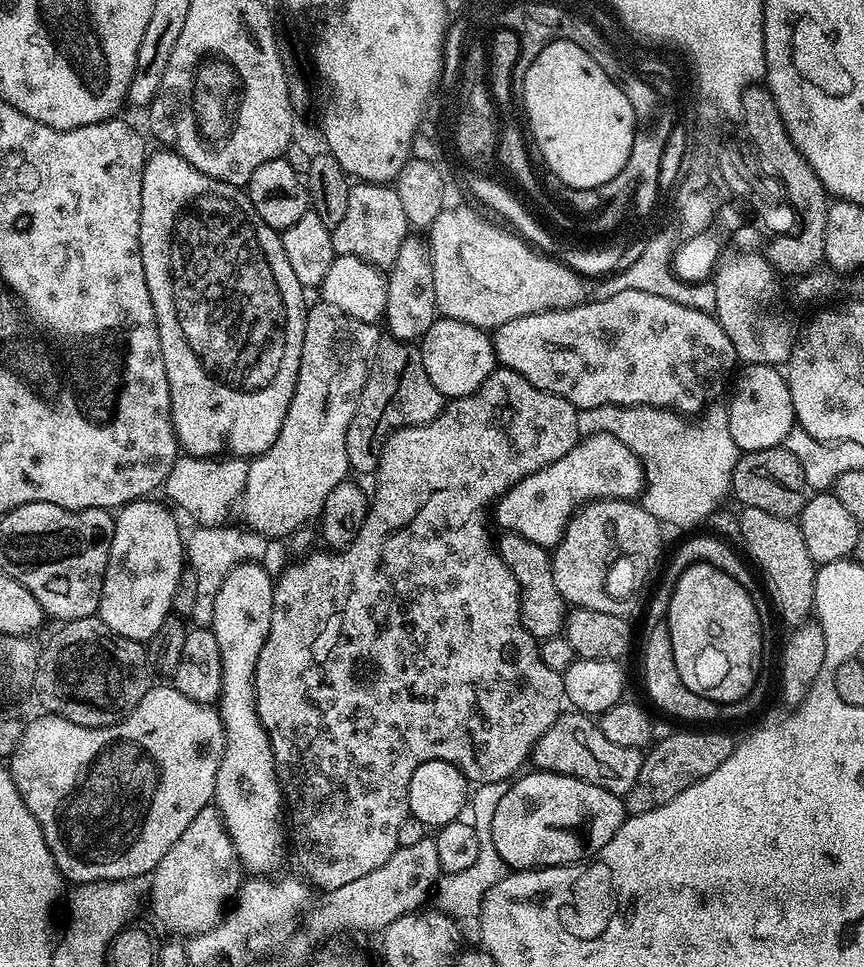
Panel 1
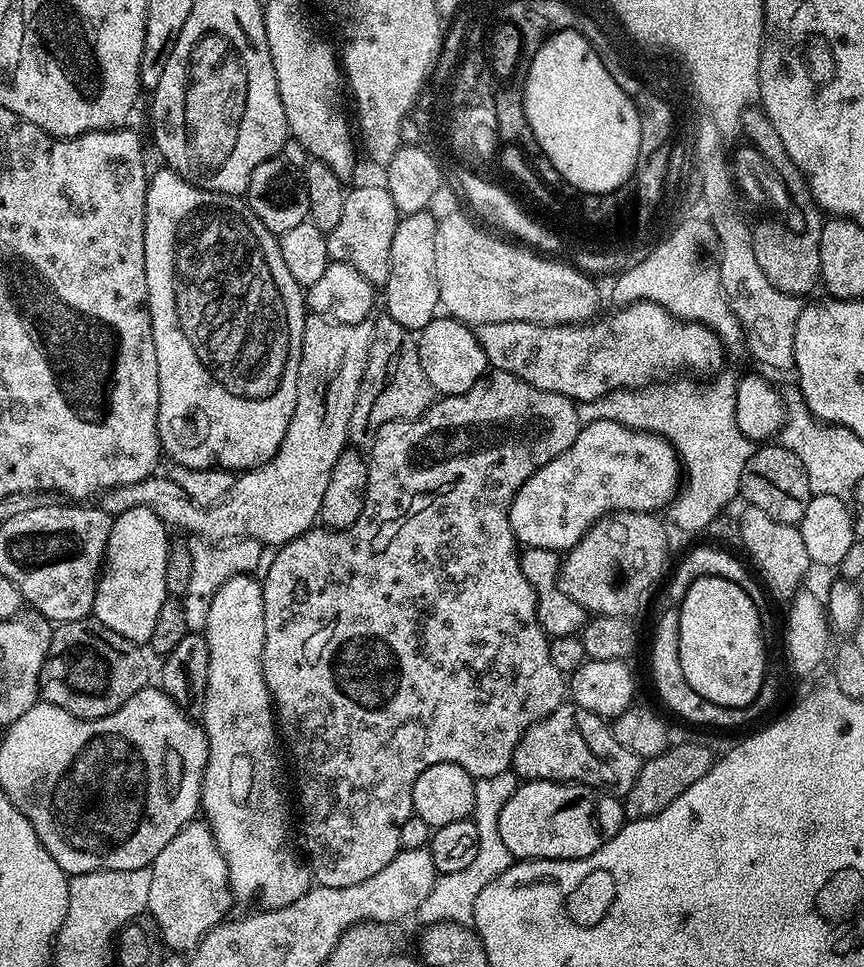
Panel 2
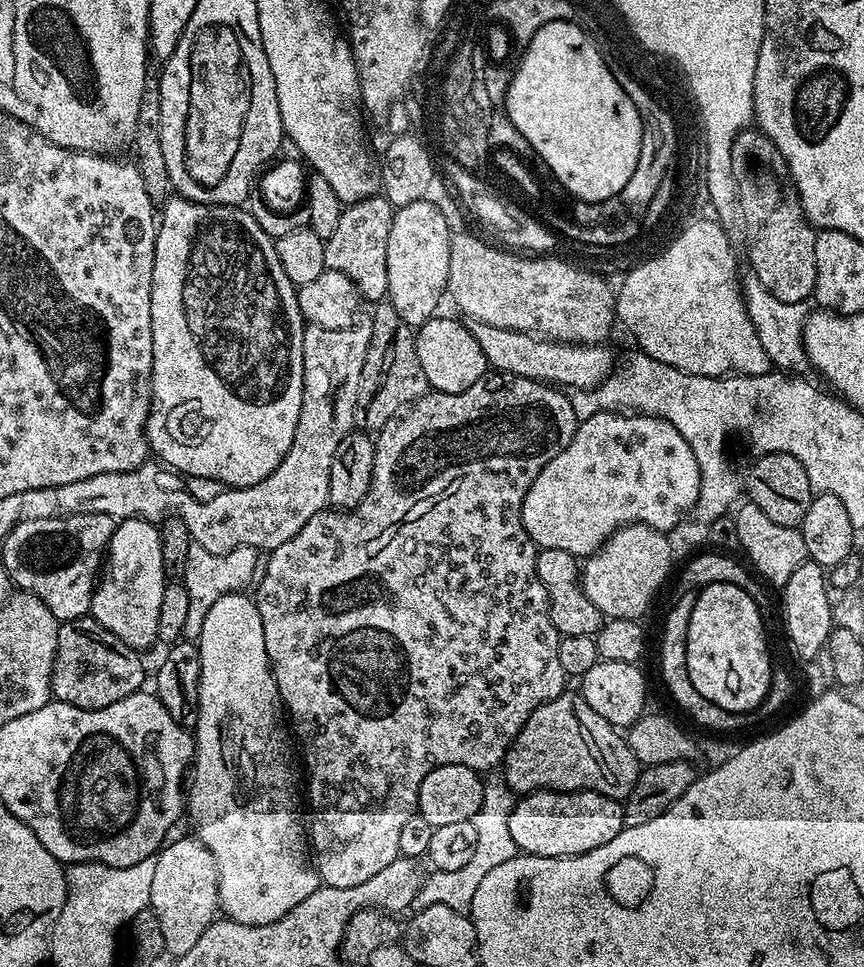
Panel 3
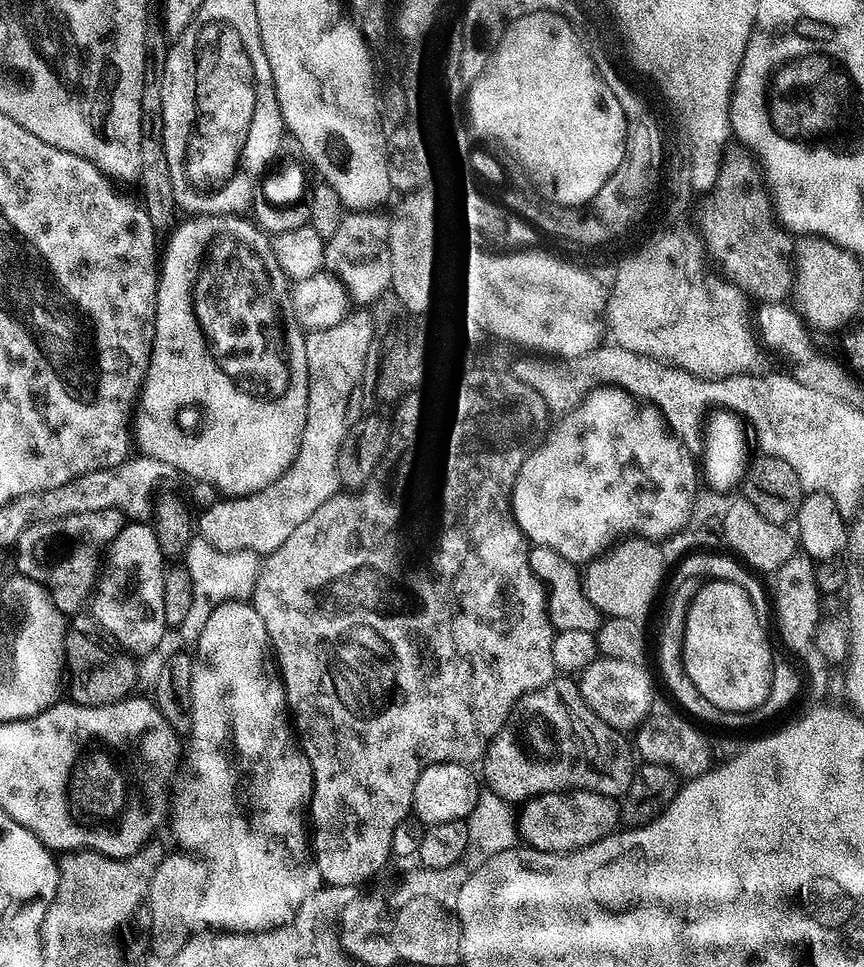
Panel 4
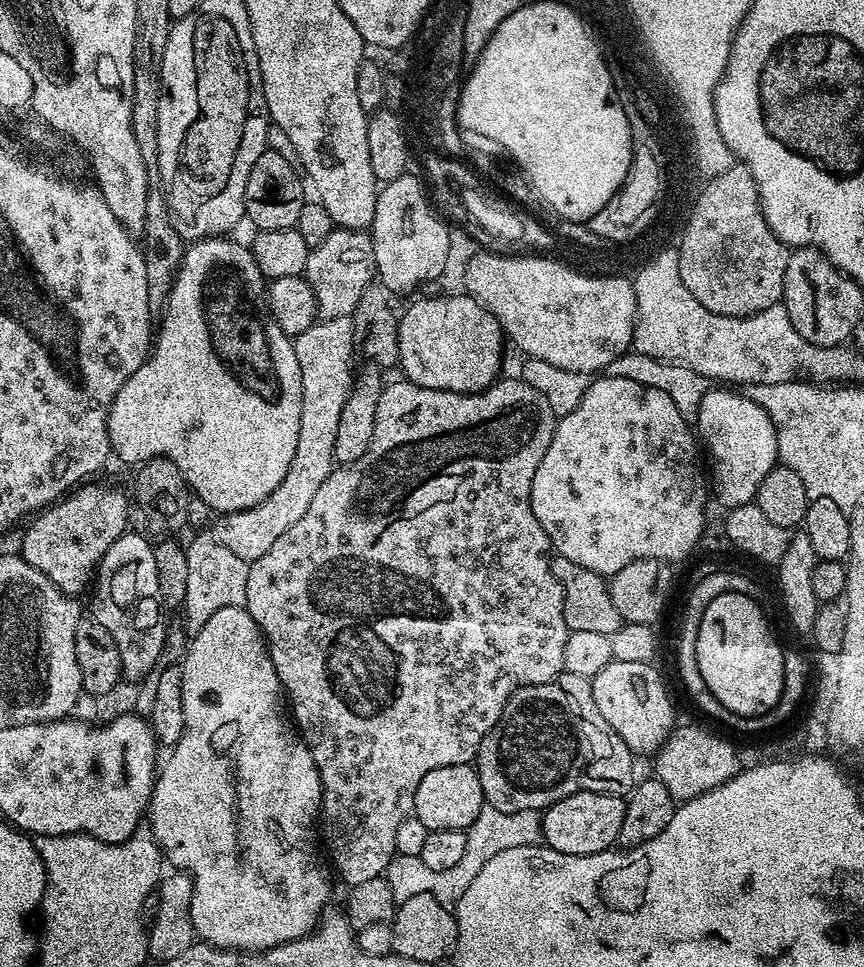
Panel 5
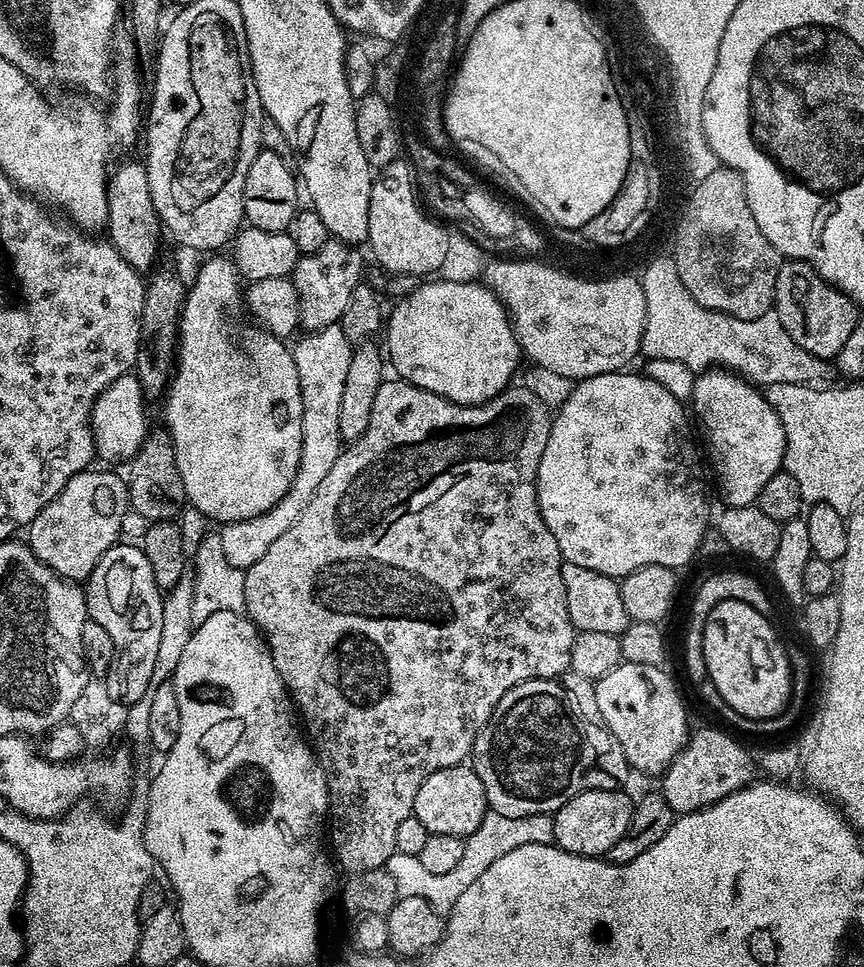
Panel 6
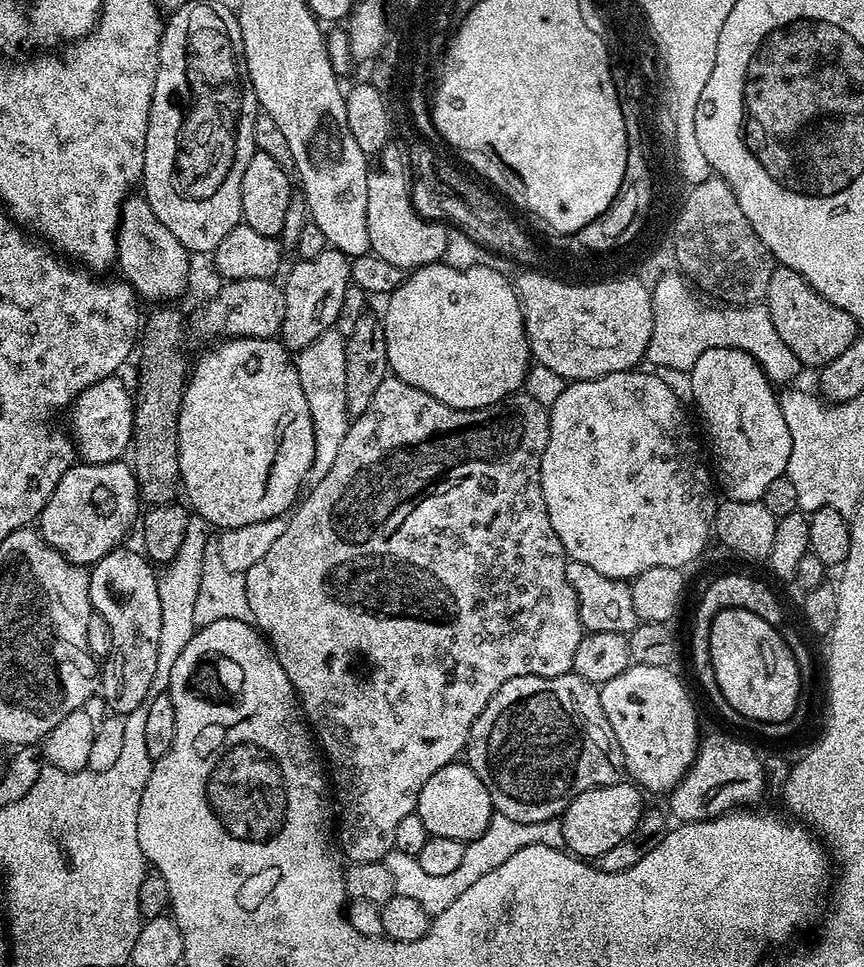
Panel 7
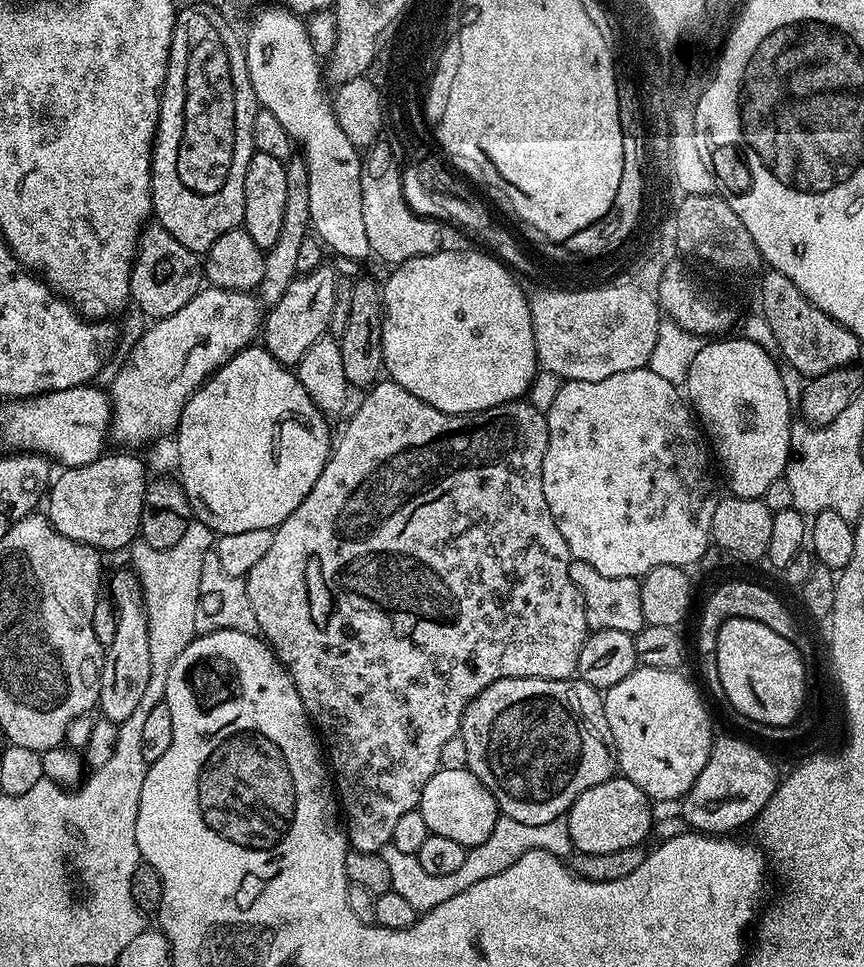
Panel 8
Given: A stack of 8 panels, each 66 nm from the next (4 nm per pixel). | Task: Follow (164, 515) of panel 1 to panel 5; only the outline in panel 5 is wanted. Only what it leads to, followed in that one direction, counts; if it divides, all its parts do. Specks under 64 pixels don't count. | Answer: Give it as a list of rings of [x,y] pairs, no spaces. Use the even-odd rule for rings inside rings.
[[[125,531],[100,559],[94,577],[96,593],[92,596],[91,612],[99,624],[110,630],[110,638],[114,638],[118,646],[125,681],[153,675],[154,669],[161,663],[166,639],[166,627],[160,617],[162,601],[158,590],[158,566],[154,566],[152,553],[154,544],[147,535],[139,536],[132,531]]]

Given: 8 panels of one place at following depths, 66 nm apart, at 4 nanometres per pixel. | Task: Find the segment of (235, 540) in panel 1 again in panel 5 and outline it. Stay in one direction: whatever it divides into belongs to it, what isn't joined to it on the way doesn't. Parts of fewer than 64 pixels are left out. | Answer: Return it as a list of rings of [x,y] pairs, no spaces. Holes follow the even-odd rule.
[[[211,531],[187,541],[186,554],[186,598],[182,605],[185,633],[195,634],[210,622],[210,617],[218,614],[218,610],[227,608],[243,608],[246,602],[246,578],[249,561],[238,558],[238,554],[226,550],[222,542],[217,540]]]

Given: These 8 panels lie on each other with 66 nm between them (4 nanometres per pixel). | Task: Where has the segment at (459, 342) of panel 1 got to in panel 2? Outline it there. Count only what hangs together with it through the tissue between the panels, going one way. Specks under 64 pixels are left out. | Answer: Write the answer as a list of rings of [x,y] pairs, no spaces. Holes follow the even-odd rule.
[[[447,314],[437,315],[426,327],[419,329],[416,349],[426,378],[441,397],[457,396],[470,390],[470,386],[480,381],[489,367],[475,331]]]

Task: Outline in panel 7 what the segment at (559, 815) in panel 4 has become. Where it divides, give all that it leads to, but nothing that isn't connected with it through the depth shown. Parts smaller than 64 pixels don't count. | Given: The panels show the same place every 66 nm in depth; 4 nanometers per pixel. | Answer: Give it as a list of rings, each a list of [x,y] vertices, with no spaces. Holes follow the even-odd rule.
[[[632,782],[591,788],[578,794],[578,798],[574,798],[574,802],[570,802],[570,806],[562,813],[560,820],[564,848],[577,858],[595,858],[618,846],[618,842],[629,839],[646,811],[640,795],[641,789]]]

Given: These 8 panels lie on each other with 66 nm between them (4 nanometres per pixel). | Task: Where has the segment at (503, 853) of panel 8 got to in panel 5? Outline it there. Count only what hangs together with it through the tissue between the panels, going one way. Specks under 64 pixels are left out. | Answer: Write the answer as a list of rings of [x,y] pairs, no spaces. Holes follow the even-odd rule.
[[[485,806],[476,821],[466,830],[468,837],[462,862],[450,866],[450,870],[430,870],[430,866],[426,866],[426,862],[422,862],[418,856],[393,856],[388,864],[386,879],[390,890],[394,890],[397,905],[406,902],[406,898],[414,898],[414,894],[430,894],[438,898],[438,902],[455,906],[462,898],[462,894],[466,894],[466,889],[470,887],[470,882],[474,882],[482,866],[486,866],[486,862],[494,858],[494,854],[502,854],[502,850],[510,850],[514,846],[541,843],[544,835],[540,825],[541,819],[541,813],[534,810],[507,812]]]

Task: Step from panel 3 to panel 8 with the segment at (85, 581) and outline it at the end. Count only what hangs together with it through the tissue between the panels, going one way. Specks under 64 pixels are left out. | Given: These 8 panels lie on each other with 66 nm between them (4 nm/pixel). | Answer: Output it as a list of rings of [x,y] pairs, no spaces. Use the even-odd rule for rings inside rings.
[[[105,454],[100,459],[90,462],[86,466],[64,468],[51,481],[46,493],[46,515],[54,530],[66,538],[79,544],[89,544],[91,548],[112,552],[115,548],[127,549],[137,539],[140,531],[140,519],[144,509],[144,493],[148,491],[149,477],[144,477],[146,464],[136,456],[111,456]]]

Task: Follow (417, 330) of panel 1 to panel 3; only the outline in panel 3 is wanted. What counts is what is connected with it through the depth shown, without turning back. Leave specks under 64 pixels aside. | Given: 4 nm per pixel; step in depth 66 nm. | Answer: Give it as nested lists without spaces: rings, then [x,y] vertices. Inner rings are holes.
[[[428,198],[401,204],[392,213],[390,238],[386,238],[387,299],[406,326],[419,326],[437,315],[448,286],[450,231],[440,208]]]

